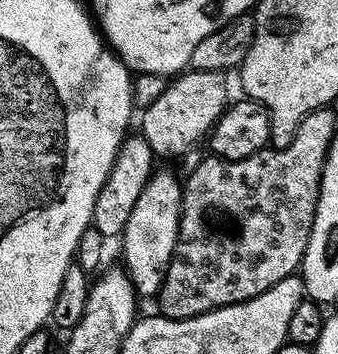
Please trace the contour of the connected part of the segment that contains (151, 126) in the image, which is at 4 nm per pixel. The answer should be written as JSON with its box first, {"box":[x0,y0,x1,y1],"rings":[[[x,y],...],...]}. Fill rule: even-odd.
{"box":[139,69,231,159],"rings":[[[189,69],[166,82],[163,93],[139,115],[139,134],[151,145],[154,156],[169,159],[172,155],[185,155],[200,139],[202,142],[208,136],[231,99],[225,79],[220,71]]]}

